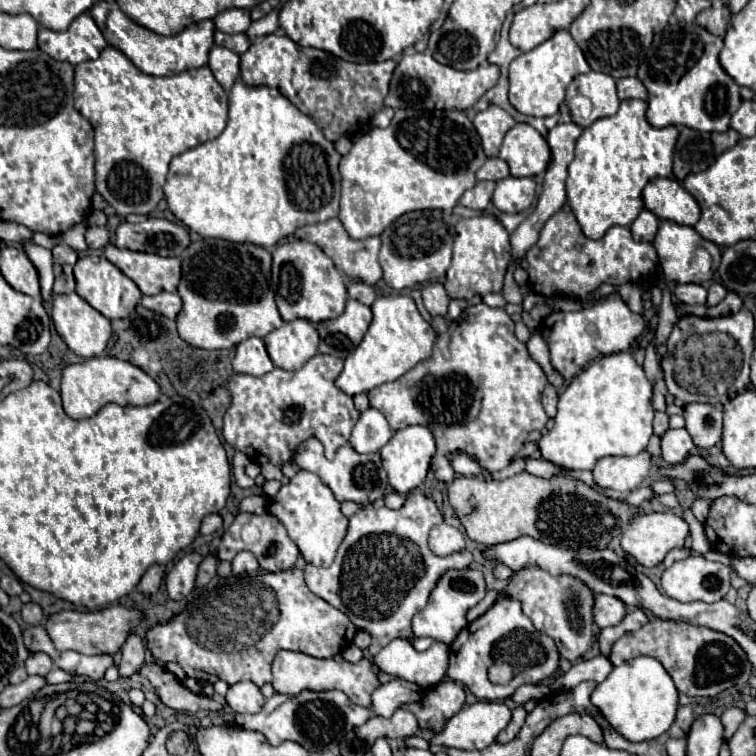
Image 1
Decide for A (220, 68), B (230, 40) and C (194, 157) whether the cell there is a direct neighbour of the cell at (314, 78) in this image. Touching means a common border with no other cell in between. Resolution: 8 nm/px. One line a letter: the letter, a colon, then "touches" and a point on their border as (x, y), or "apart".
A: touches (239, 66)
B: touches (246, 49)
C: touches (291, 103)

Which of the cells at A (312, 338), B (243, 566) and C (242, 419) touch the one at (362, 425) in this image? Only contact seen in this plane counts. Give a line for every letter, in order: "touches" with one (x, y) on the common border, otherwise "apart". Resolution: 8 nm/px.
A: apart
B: apart
C: touches (353, 426)

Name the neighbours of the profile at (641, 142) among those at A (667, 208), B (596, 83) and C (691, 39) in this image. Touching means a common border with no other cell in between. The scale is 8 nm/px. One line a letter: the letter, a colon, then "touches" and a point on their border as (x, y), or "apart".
A: touches (647, 183)
B: touches (604, 117)
C: touches (652, 123)

